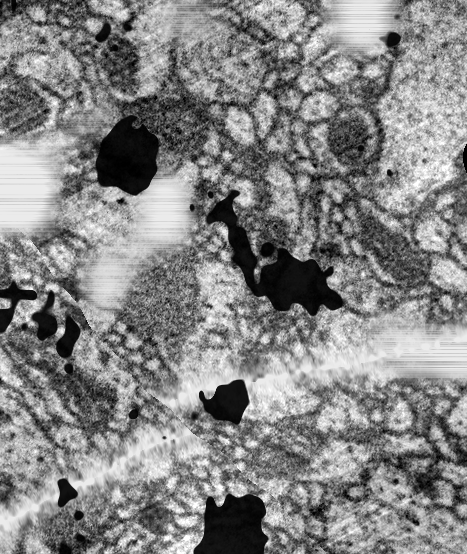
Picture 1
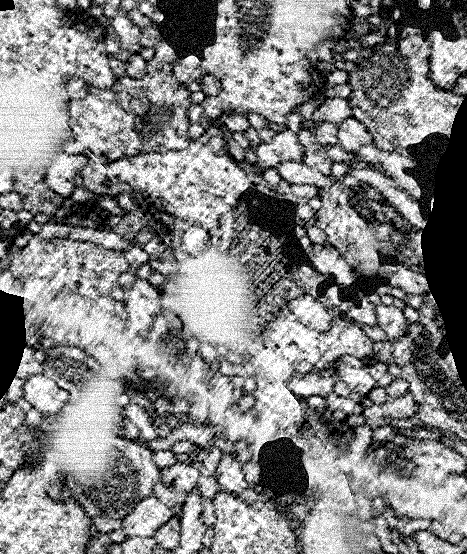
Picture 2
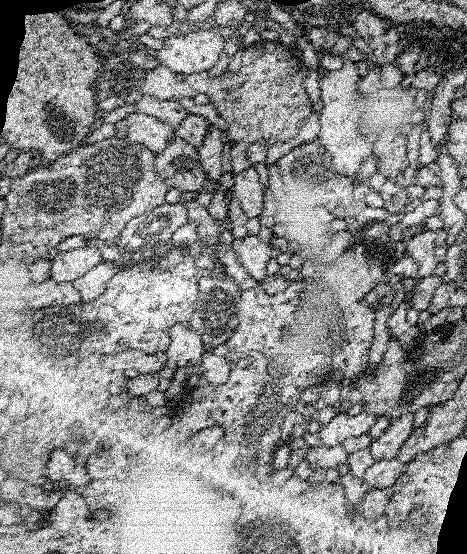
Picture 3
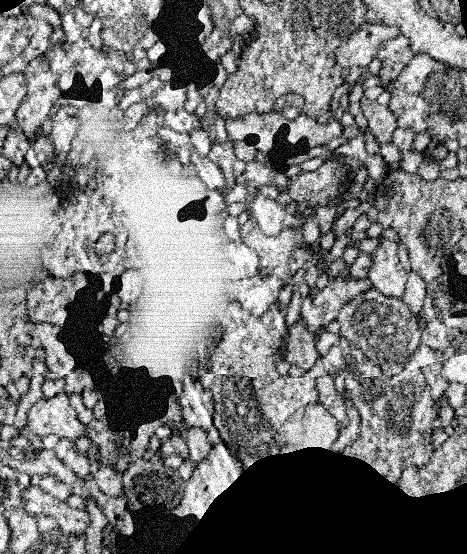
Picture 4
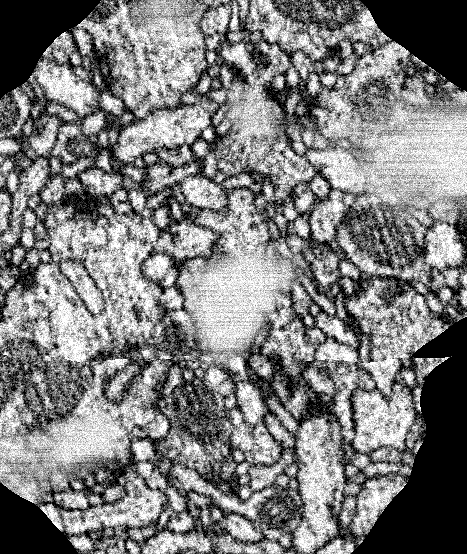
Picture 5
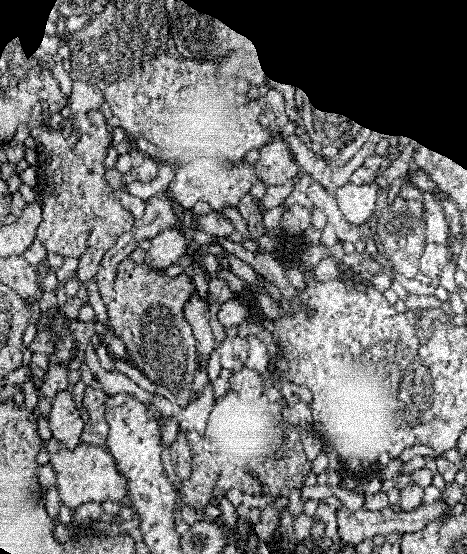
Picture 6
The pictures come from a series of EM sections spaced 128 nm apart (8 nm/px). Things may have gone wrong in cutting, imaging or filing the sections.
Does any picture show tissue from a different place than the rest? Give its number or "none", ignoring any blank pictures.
none

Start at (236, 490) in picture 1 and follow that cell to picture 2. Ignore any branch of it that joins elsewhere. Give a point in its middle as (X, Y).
(239, 122)

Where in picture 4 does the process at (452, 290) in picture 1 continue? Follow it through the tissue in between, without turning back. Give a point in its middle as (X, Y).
(321, 430)

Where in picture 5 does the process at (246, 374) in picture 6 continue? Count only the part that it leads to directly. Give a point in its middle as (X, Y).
(173, 336)

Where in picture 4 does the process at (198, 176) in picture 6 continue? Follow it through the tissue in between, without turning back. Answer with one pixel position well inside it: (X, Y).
(267, 132)

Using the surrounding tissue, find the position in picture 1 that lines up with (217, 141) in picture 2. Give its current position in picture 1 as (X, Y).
(217, 426)

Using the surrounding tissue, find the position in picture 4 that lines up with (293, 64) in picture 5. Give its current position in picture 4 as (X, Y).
(400, 141)

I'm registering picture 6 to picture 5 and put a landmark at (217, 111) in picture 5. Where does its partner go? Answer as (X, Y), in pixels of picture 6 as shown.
(119, 180)

